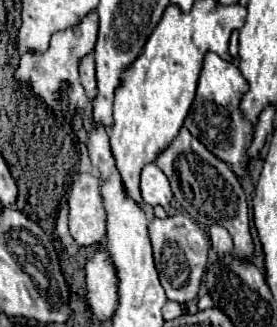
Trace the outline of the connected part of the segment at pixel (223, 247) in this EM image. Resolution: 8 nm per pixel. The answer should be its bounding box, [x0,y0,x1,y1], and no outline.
[209,225,233,255]

